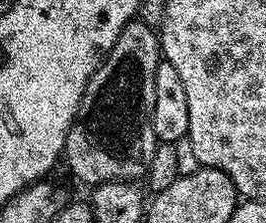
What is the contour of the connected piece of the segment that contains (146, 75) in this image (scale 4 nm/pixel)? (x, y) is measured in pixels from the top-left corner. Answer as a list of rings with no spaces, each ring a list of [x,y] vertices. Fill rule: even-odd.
[[[134,19],[123,27],[119,39],[115,39],[109,54],[87,83],[63,154],[64,164],[69,164],[70,171],[86,187],[108,181],[136,182],[146,176],[159,144],[151,119],[155,107],[155,71],[162,59],[158,30]]]

